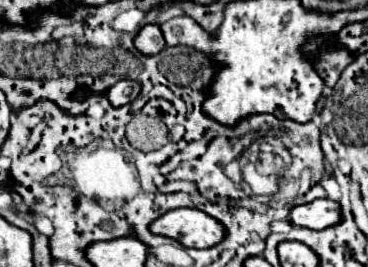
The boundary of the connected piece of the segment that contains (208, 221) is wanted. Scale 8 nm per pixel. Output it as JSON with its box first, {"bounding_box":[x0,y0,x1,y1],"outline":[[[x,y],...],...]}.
{"bounding_box":[149,209,225,247],"outline":[[[173,209],[149,225],[153,235],[163,235],[179,241],[183,247],[213,247],[223,235],[225,227],[199,209]]]}

